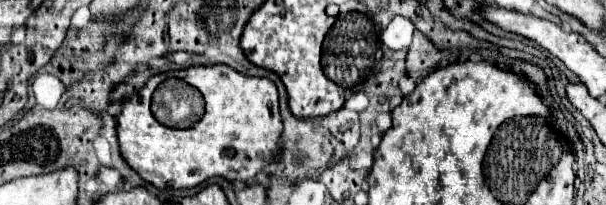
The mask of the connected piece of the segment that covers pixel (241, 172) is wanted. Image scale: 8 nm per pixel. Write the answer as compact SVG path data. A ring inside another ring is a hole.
M200 65L200 67L188 67L180 69L174 73L162 73L152 77L136 95L124 101L124 109L118 115L118 139L120 139L120 149L122 155L126 157L128 165L138 171L138 175L152 183L158 189L174 187L174 189L188 189L188 187L198 187L210 177L226 177L230 181L244 181L244 183L254 183L256 175L268 167L278 153L280 147L280 137L282 137L282 117L280 117L280 107L278 107L278 91L276 85L266 79L266 77L248 77L238 71L234 71L228 65ZM166 77L180 77L192 87L196 87L204 99L206 99L206 113L202 119L190 127L190 129L168 129L162 123L154 119L150 113L150 97L158 83Z

